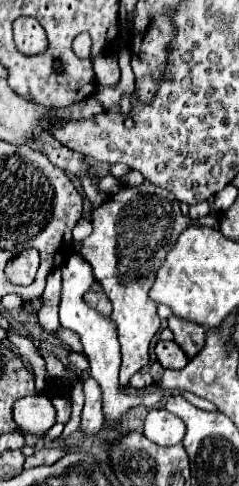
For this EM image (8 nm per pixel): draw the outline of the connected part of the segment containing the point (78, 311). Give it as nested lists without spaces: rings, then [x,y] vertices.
[[[71,255],[63,265],[61,265],[61,273],[63,273],[63,287],[61,287],[61,303],[59,303],[59,319],[61,319],[61,327],[71,329],[73,333],[79,335],[81,345],[83,345],[83,353],[87,355],[89,363],[91,363],[91,377],[101,385],[103,389],[103,411],[105,411],[105,419],[113,421],[119,419],[123,411],[131,409],[131,407],[140,404],[153,408],[154,404],[164,396],[162,393],[152,393],[144,397],[137,397],[119,393],[119,367],[121,367],[121,351],[119,351],[119,341],[117,341],[117,333],[115,333],[115,323],[111,321],[111,317],[101,315],[97,309],[89,307],[83,301],[83,293],[91,289],[91,285],[95,283],[95,277],[91,273],[91,265],[79,257],[79,255]]]

